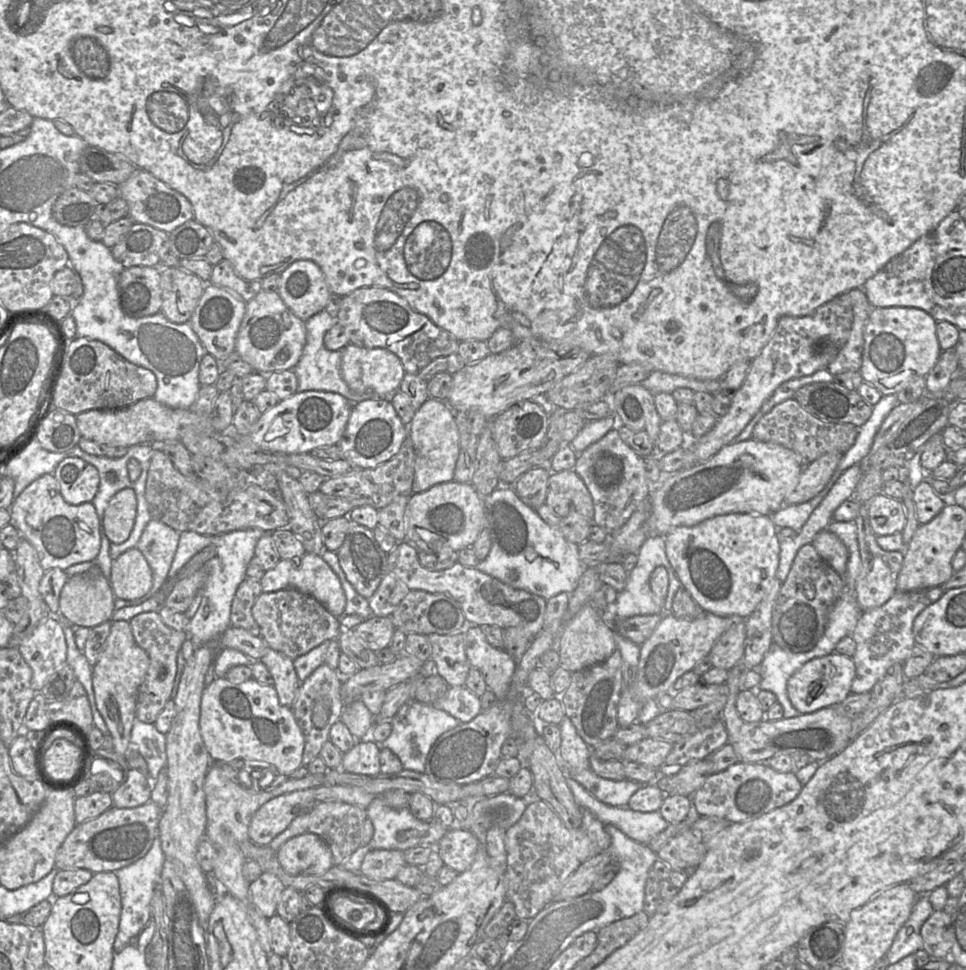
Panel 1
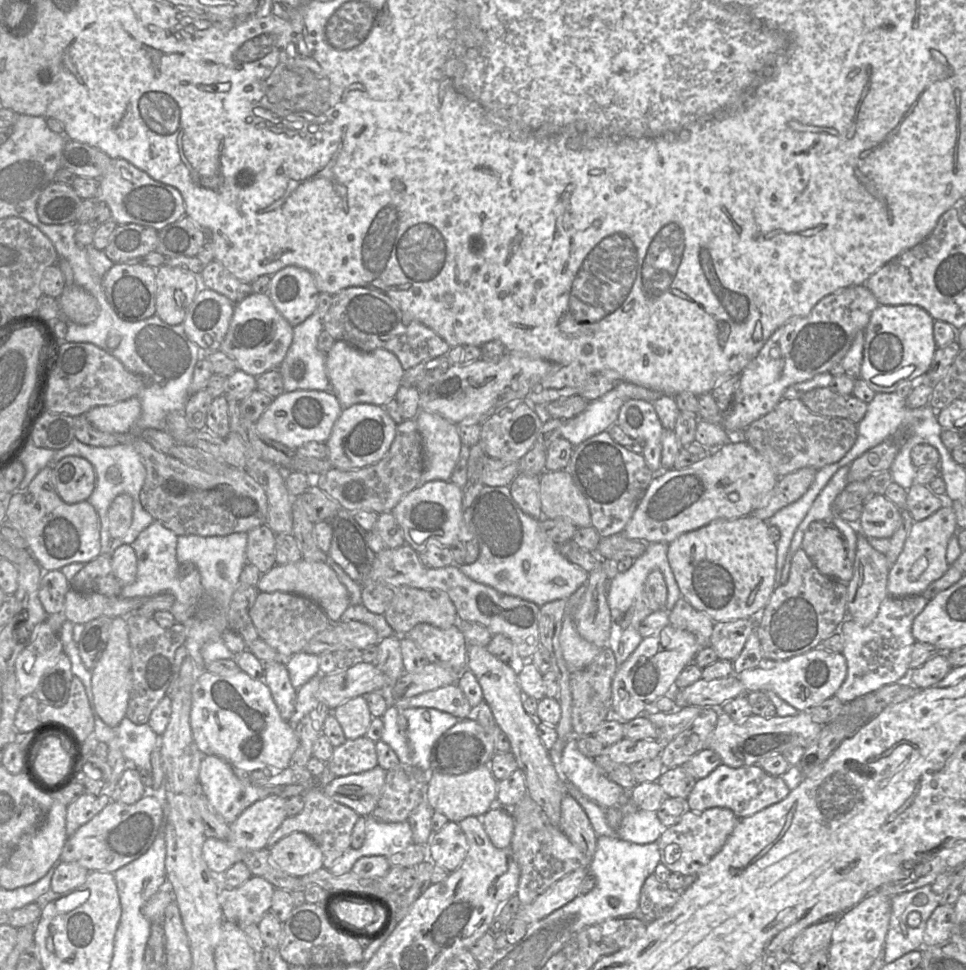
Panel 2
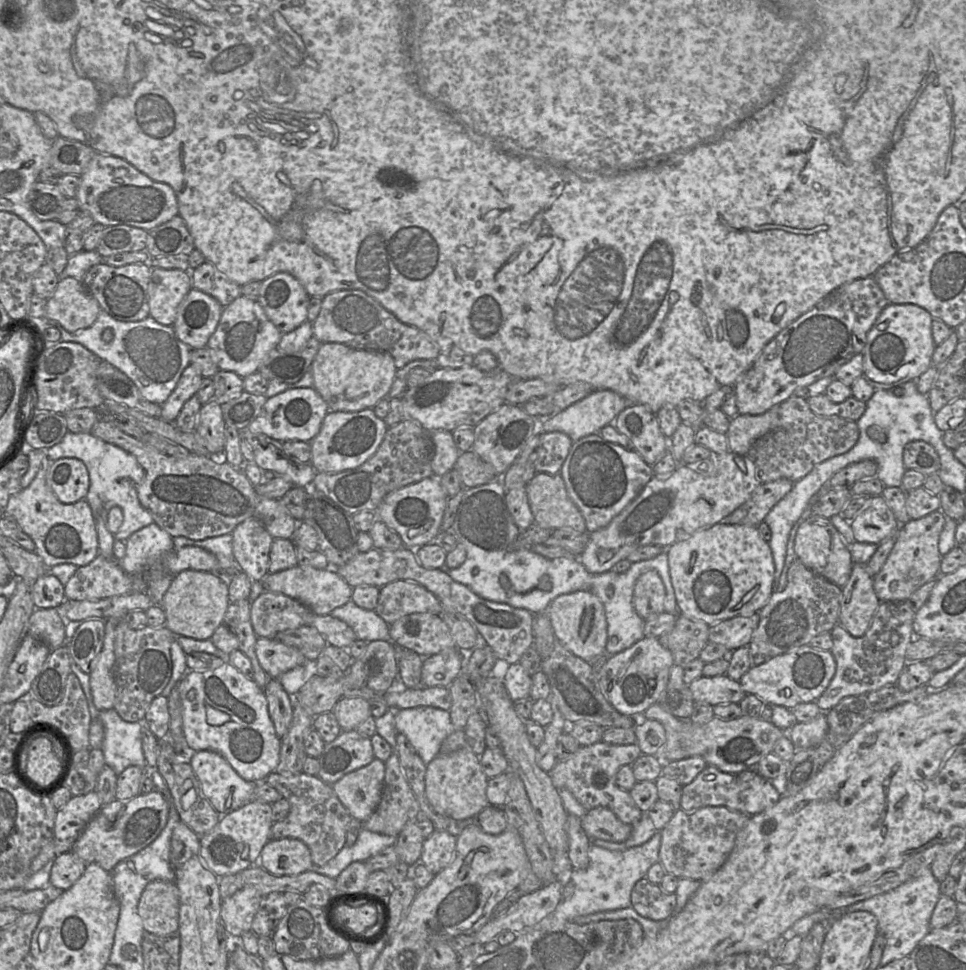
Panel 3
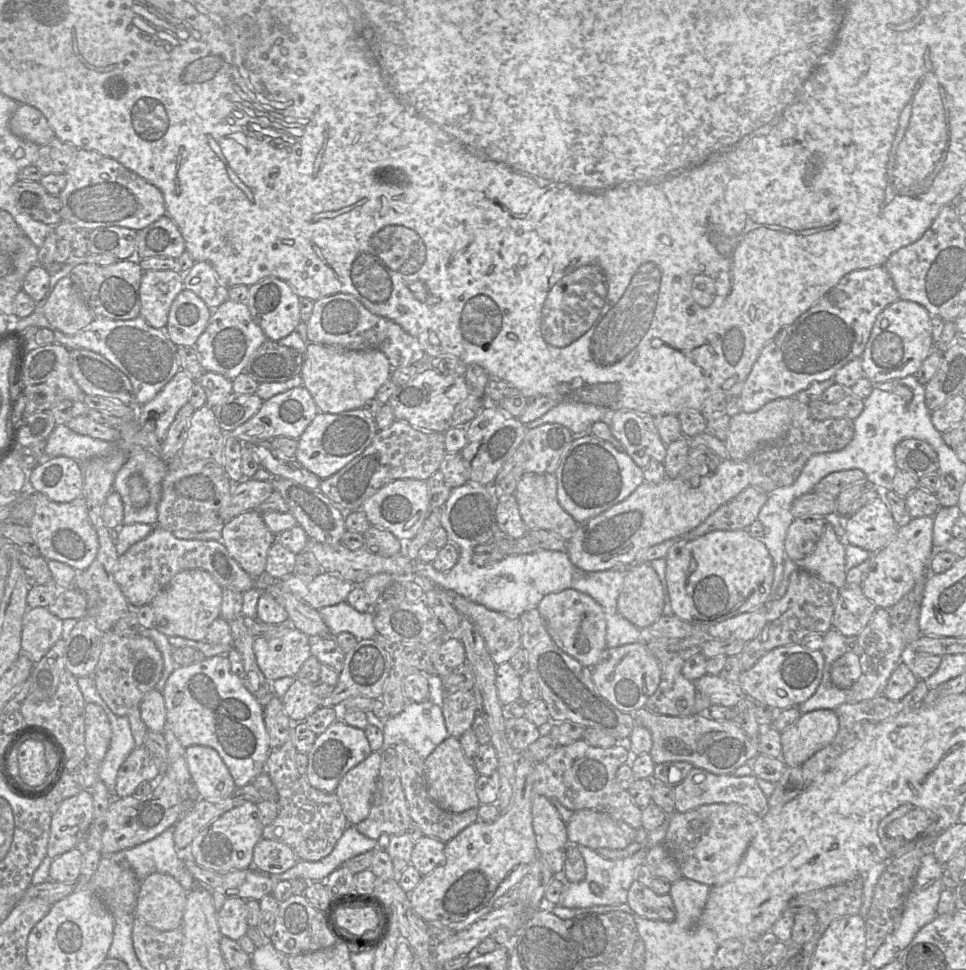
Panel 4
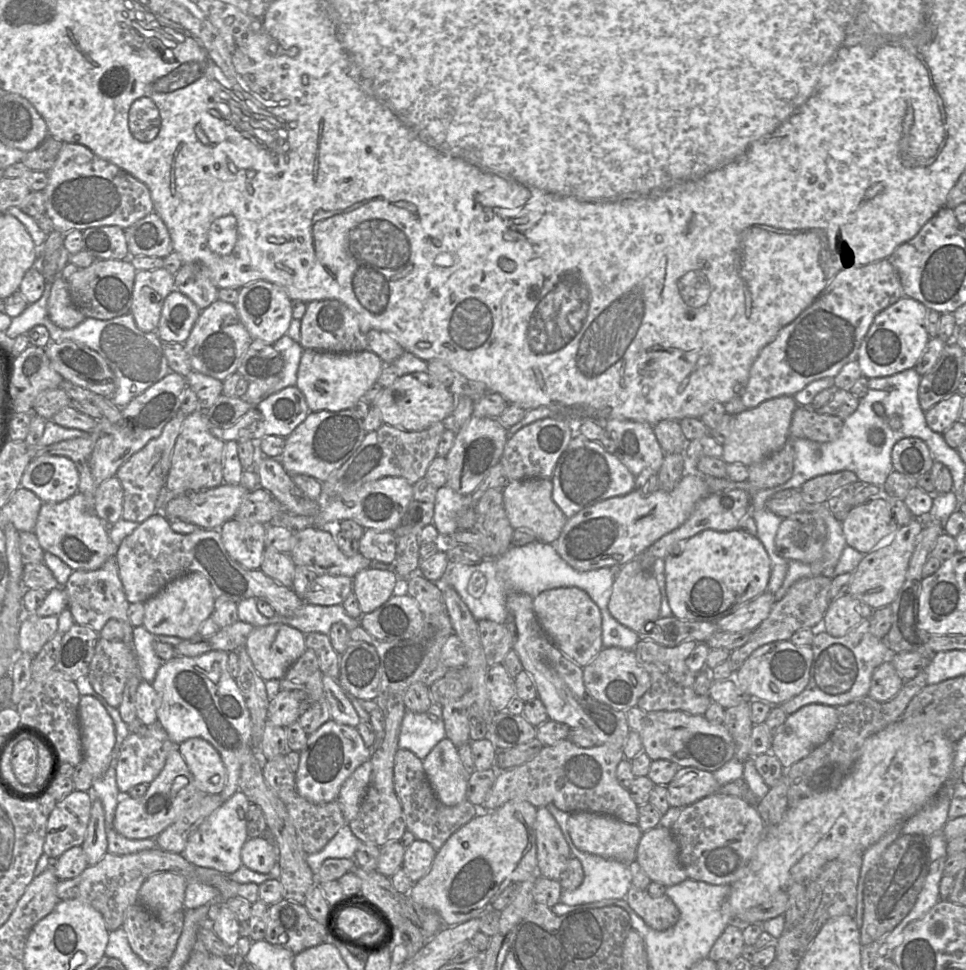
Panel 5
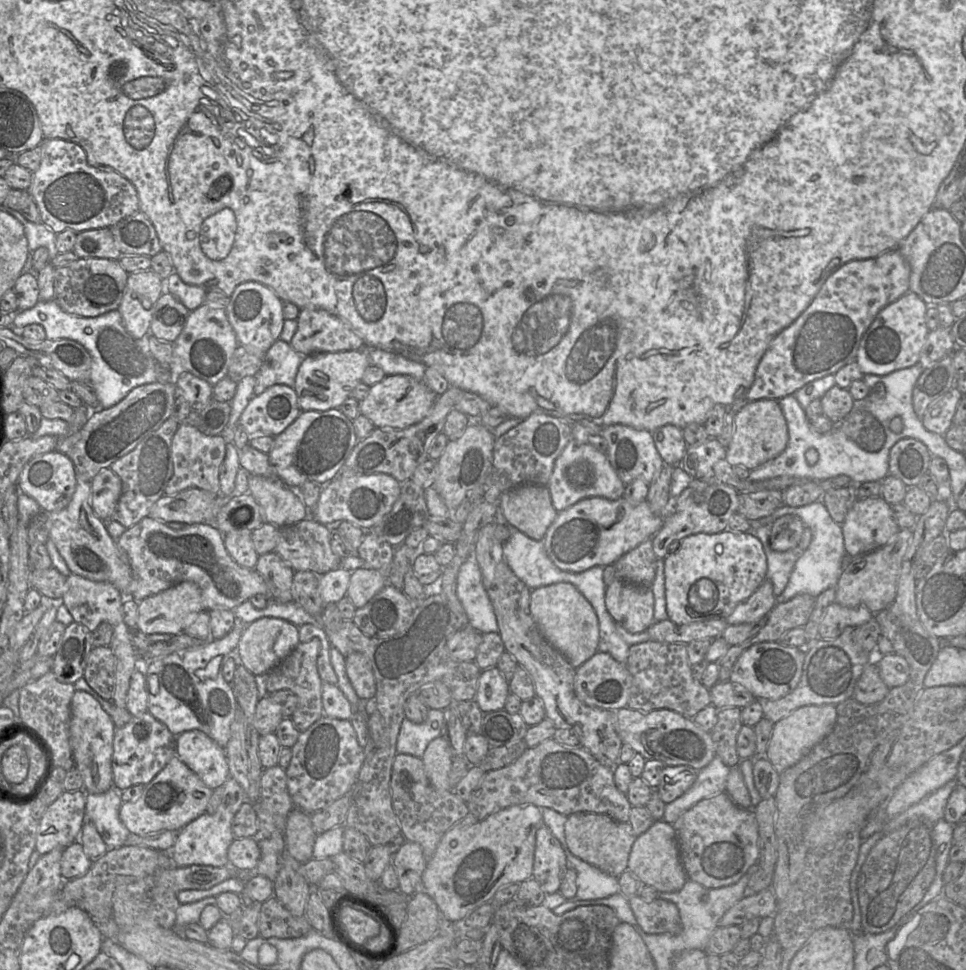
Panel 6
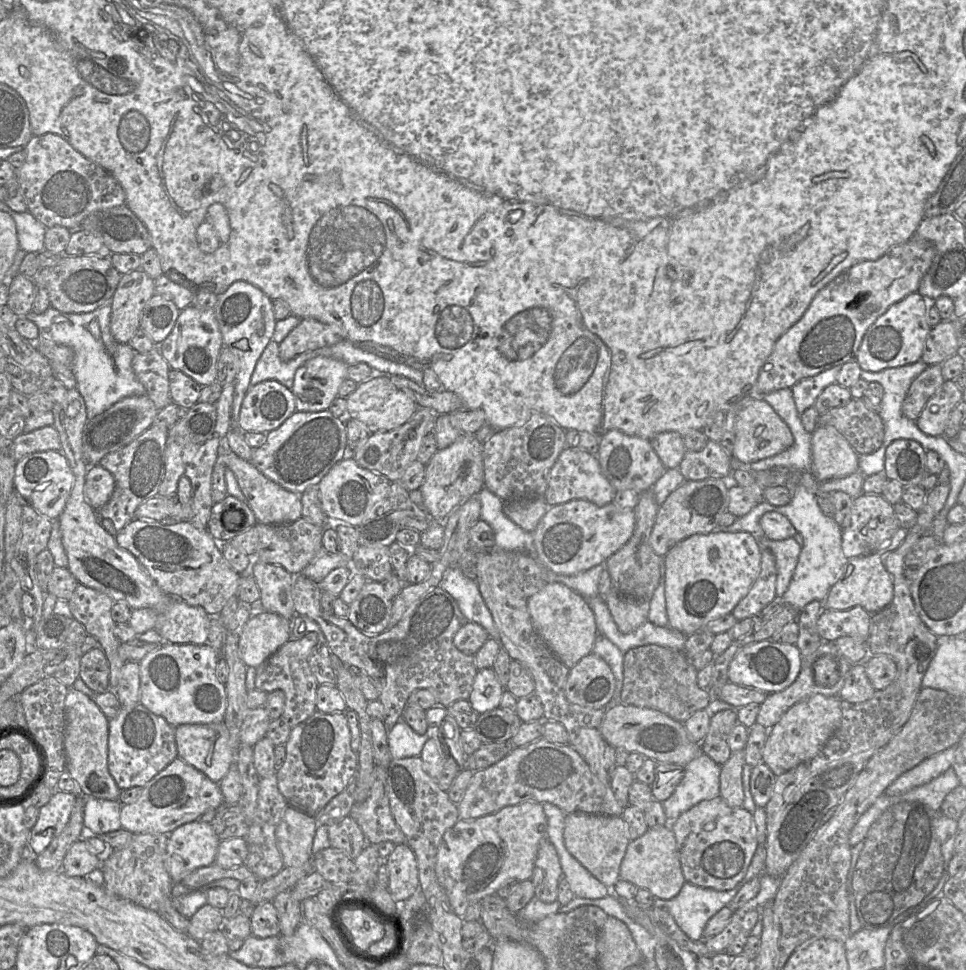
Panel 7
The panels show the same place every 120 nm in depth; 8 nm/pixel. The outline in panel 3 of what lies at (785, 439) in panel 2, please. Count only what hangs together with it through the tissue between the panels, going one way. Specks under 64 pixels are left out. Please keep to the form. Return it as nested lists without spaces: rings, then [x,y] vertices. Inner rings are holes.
[[[791,396],[778,404],[777,427],[758,438],[747,456],[755,464],[760,483],[768,483],[779,479],[788,479],[795,483],[809,474],[815,465],[852,449],[859,439],[859,428],[855,421],[839,416],[819,416],[809,407],[807,400]]]

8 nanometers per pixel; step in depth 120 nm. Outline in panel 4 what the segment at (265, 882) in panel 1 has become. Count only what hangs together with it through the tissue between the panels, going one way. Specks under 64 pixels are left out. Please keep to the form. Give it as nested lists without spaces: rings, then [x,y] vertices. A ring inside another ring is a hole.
[[[237,896],[228,897],[217,913],[217,923],[223,936],[239,941],[249,928],[246,900]]]

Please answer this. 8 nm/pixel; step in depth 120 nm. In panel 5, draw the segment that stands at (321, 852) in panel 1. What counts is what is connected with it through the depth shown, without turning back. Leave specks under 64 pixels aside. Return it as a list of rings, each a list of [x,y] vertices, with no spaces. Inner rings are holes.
[[[269,836],[248,838],[241,848],[242,864],[259,873],[267,874],[276,870],[278,851]]]

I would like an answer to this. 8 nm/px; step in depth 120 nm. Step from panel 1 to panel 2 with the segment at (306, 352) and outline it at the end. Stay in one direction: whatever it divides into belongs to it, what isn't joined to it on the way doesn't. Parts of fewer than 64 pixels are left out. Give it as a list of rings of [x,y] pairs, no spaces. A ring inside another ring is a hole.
[[[317,314],[293,327],[292,343],[280,364],[279,371],[285,379],[285,392],[295,390],[331,390],[326,372],[326,353],[317,348],[317,340],[323,330],[323,321]],[[296,361],[305,365],[305,373],[300,379],[291,375],[291,367]]]

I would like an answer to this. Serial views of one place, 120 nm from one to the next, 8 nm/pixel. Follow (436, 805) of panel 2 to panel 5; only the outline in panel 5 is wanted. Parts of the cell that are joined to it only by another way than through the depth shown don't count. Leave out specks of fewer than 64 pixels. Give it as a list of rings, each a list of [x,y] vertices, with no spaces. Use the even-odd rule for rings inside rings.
[[[444,738],[423,759],[423,769],[437,799],[456,806],[466,799],[469,773],[458,754],[458,747]]]

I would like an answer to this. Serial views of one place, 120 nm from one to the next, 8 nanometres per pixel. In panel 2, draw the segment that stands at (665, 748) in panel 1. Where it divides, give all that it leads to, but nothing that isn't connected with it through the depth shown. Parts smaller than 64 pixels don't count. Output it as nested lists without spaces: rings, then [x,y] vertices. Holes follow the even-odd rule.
[[[622,740],[606,746],[602,754],[594,758],[595,763],[607,774],[614,765],[633,765],[641,760],[660,757],[663,746],[656,740]]]

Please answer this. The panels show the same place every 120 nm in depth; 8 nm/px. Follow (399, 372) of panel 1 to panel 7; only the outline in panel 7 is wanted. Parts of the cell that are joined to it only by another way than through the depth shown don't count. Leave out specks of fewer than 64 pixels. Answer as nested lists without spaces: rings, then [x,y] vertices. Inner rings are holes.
[[[317,356],[301,365],[295,372],[292,392],[297,411],[327,410],[338,396],[341,383],[348,379],[348,365],[338,359]]]

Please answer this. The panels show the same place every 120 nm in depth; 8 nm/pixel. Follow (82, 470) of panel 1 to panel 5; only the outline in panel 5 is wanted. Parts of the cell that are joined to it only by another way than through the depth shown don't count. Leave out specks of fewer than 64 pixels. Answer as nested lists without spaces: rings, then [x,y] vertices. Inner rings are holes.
[[[65,456],[35,457],[27,465],[20,486],[32,491],[43,503],[62,502],[78,491],[79,473]]]

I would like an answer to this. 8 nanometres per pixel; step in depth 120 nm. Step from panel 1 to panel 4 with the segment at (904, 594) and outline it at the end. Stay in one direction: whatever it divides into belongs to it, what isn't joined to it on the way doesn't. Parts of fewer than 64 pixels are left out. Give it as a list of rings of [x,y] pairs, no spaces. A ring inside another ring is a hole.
[[[876,608],[858,635],[844,636],[833,627],[827,630],[820,651],[824,655],[822,679],[814,694],[797,706],[801,713],[816,709],[835,710],[843,703],[883,694],[892,672],[906,657],[906,643],[901,630],[890,622],[888,610]]]

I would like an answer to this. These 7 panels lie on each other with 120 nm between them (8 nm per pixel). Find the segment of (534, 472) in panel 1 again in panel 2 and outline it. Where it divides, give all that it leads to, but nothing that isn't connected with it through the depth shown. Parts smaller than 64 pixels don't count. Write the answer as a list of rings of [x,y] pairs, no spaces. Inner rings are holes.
[[[518,474],[509,485],[511,496],[520,509],[537,520],[543,517],[539,478],[540,475]]]

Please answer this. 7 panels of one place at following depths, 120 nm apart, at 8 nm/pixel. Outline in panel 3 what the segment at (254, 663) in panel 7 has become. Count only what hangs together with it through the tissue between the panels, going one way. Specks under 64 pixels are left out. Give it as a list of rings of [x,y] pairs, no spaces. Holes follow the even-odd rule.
[[[258,637],[256,642],[256,655],[261,667],[272,679],[277,679],[289,670],[307,662],[297,648],[276,639],[262,637]]]

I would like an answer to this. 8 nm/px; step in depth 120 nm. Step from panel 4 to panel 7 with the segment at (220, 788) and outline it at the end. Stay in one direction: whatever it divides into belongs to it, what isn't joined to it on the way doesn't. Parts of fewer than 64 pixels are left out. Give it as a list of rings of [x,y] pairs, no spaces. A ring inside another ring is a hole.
[[[224,723],[181,724],[175,727],[178,757],[204,773],[212,781],[219,783],[235,765],[235,751],[229,744],[230,734]]]

